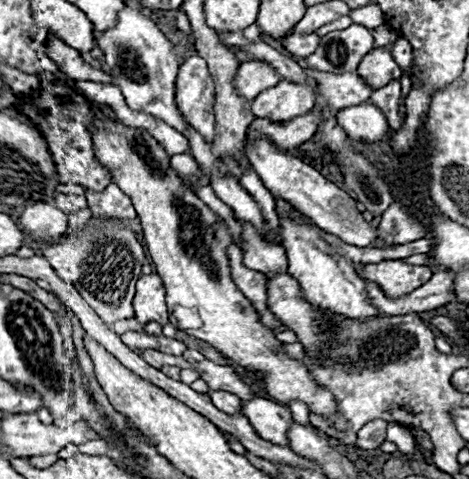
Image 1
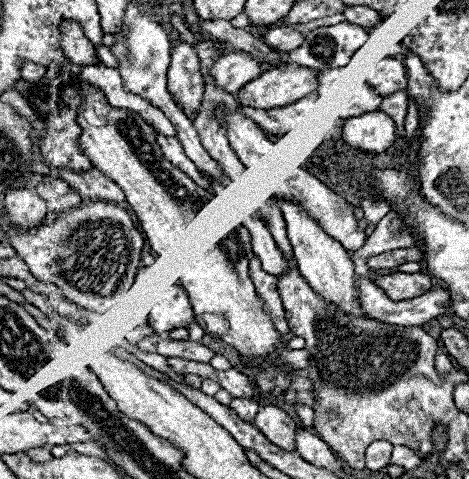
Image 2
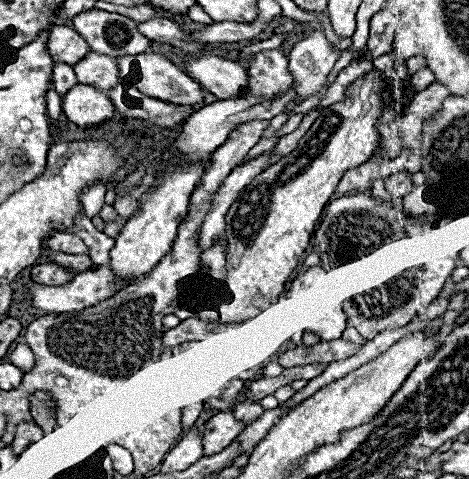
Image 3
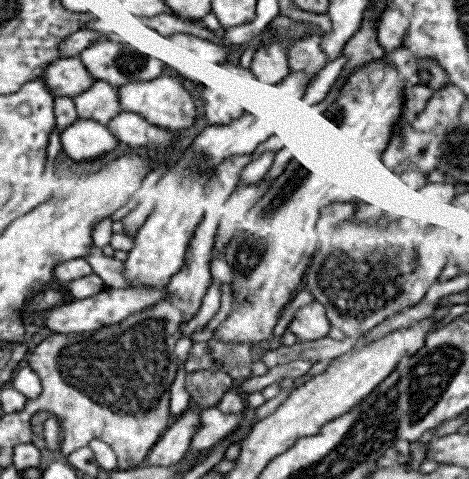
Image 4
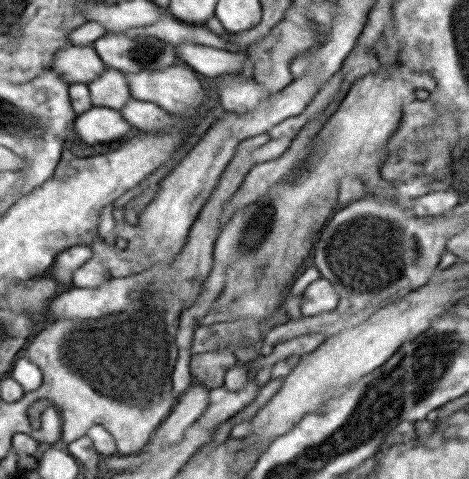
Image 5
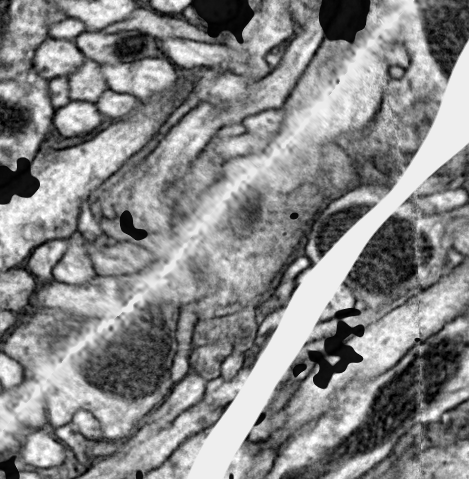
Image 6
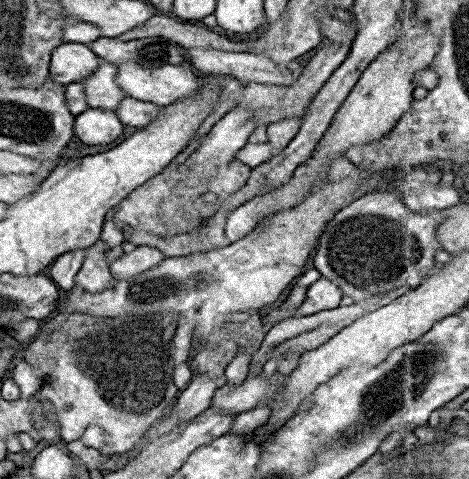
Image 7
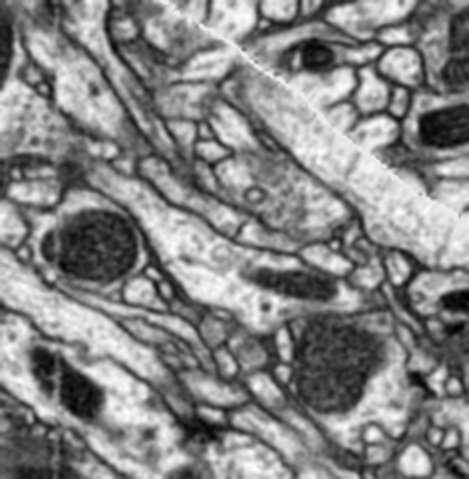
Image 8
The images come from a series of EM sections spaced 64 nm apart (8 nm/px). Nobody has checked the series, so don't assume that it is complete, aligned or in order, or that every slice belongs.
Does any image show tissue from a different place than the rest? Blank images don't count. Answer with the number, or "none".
none

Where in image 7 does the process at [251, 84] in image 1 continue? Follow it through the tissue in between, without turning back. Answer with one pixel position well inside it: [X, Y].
[264, 102]

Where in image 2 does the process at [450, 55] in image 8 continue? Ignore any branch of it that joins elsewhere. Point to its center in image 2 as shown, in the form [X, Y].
[445, 9]

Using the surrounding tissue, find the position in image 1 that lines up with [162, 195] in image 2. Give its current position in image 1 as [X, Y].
[170, 213]

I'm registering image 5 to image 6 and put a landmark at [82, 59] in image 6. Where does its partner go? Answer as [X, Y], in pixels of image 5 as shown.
[100, 64]

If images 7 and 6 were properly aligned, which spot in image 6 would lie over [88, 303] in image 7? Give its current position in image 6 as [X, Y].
[70, 298]

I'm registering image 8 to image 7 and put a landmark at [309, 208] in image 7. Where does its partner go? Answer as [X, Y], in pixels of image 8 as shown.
[154, 205]

